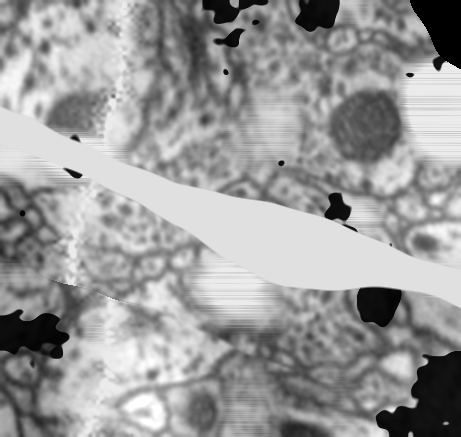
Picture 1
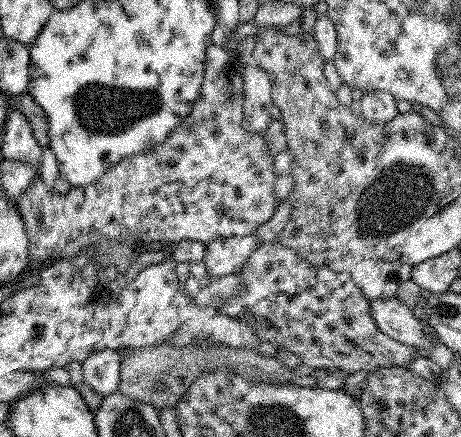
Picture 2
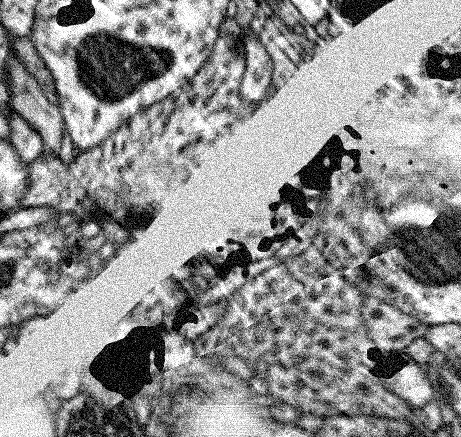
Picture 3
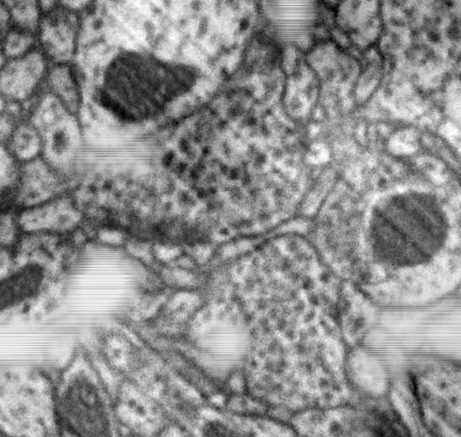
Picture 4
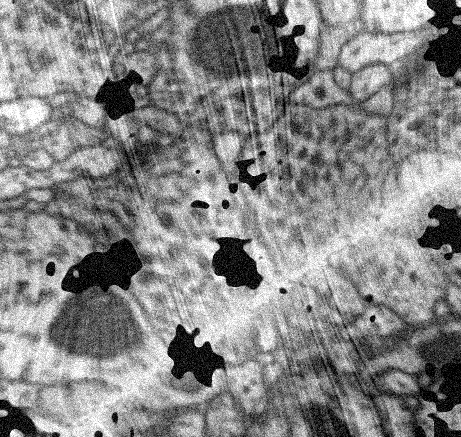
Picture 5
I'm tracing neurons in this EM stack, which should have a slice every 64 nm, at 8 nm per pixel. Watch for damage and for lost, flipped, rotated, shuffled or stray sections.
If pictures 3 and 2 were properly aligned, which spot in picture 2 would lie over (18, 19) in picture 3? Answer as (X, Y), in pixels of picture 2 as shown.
(16, 80)

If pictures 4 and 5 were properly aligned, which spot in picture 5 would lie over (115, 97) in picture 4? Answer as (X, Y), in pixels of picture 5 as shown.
(103, 343)

